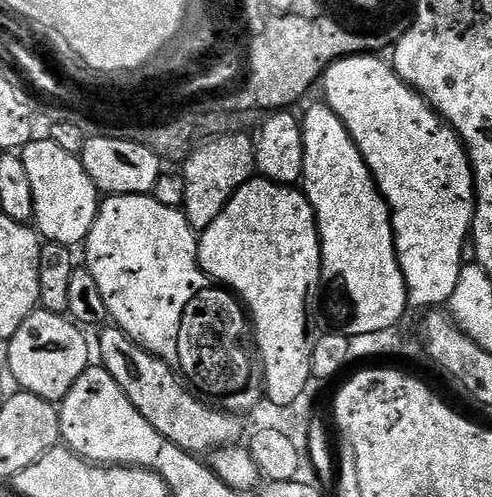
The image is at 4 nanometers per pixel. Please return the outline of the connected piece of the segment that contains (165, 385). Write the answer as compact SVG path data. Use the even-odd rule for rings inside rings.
M105 326L99 329L94 339L94 347L98 350L97 362L112 375L112 381L124 389L128 401L132 401L140 417L144 417L156 433L191 453L209 453L237 440L234 438L242 431L242 423L238 420L241 418L237 414L201 403L192 392L182 388L185 386L167 360L158 359L136 345L119 327Z

